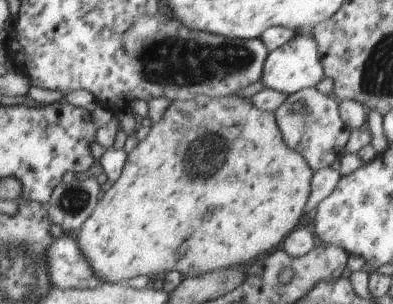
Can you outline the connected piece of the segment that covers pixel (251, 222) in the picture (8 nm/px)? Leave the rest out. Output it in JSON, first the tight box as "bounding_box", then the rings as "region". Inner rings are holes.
{"bounding_box":[77,93,314,284],"region":[[[235,93],[214,98],[200,95],[192,100],[174,99],[161,120],[150,127],[147,137],[127,155],[117,181],[77,231],[77,244],[87,264],[103,283],[126,284],[140,275],[153,277],[171,271],[183,276],[203,275],[209,270],[248,264],[255,262],[260,254],[268,255],[297,228],[311,195],[314,172],[301,154],[286,146],[274,112],[263,112],[251,104],[251,99],[240,98]],[[201,134],[209,136],[197,140]],[[219,166],[221,176],[225,176],[221,184],[217,180],[213,184],[197,184],[197,180],[185,184],[185,170],[193,176],[203,176],[217,172]]]}

